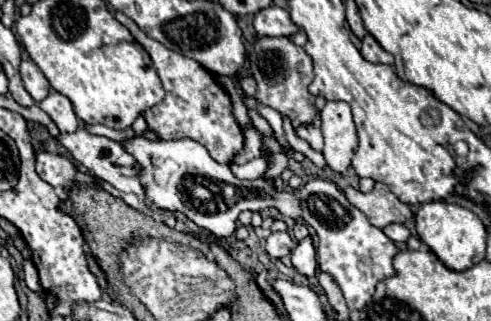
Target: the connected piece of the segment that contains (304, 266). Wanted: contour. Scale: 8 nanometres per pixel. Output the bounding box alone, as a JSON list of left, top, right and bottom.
[292,236,316,278]

